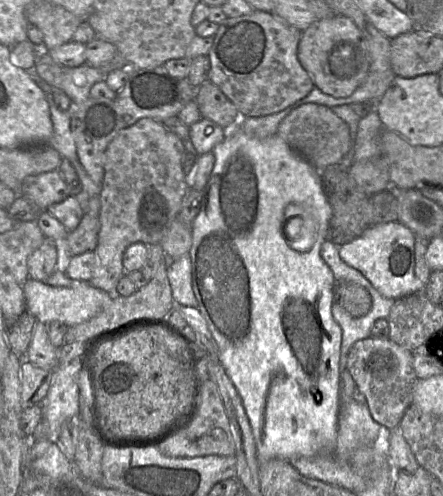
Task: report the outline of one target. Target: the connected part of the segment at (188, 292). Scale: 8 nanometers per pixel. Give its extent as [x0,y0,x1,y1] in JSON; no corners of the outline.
[167,254,198,307]

